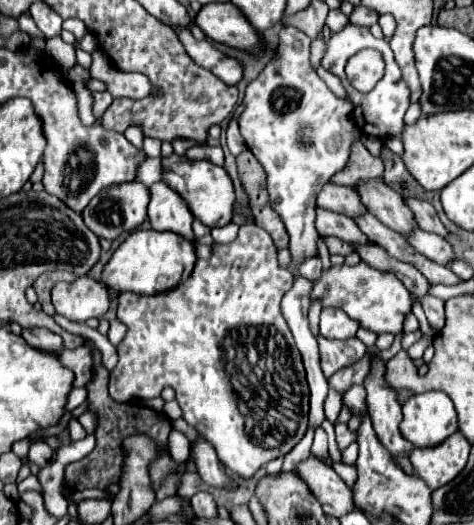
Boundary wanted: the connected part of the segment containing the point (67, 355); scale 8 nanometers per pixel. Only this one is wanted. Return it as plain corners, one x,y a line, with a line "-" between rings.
85,346
73,348
73,350
61,350
59,354
59,362
73,370
75,378
73,378
73,386
85,386
91,376
93,376
93,358
91,358
91,350

